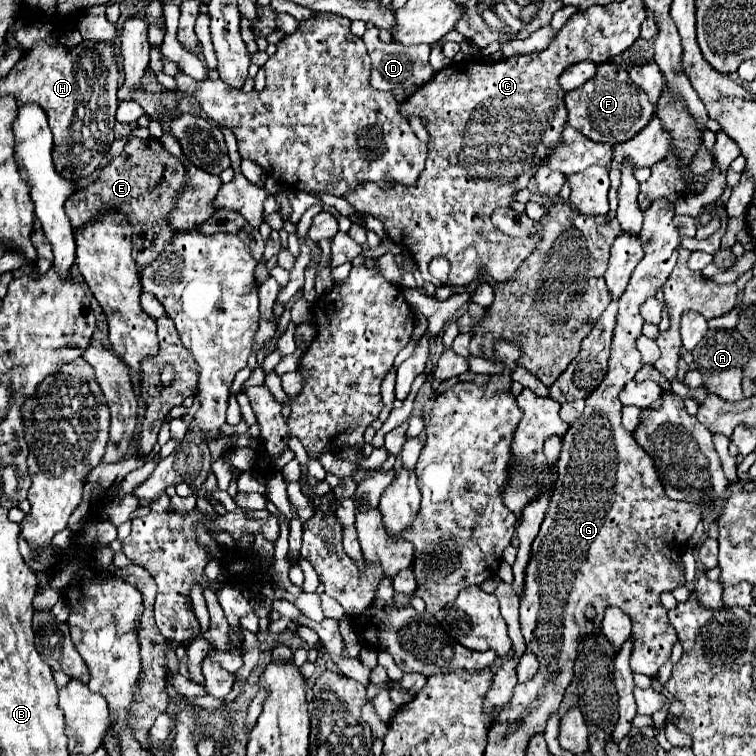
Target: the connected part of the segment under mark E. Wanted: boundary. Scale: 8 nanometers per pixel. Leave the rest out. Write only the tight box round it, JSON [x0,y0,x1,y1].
[64,137,186,267]

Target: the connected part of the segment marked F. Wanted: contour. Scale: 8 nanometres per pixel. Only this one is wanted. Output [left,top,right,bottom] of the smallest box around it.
[564,63,654,143]

